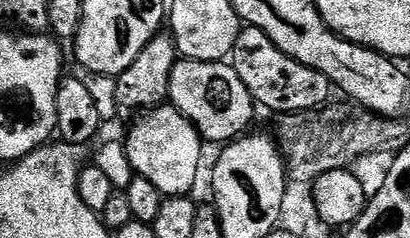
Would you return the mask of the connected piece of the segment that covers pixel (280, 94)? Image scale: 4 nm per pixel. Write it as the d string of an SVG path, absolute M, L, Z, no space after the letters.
M245 26L238 33L238 41L234 41L234 49L230 56L230 65L242 77L242 85L252 94L253 100L260 103L268 111L275 113L291 113L293 111L312 111L323 107L333 98L334 88L322 73L294 61L262 29Z

